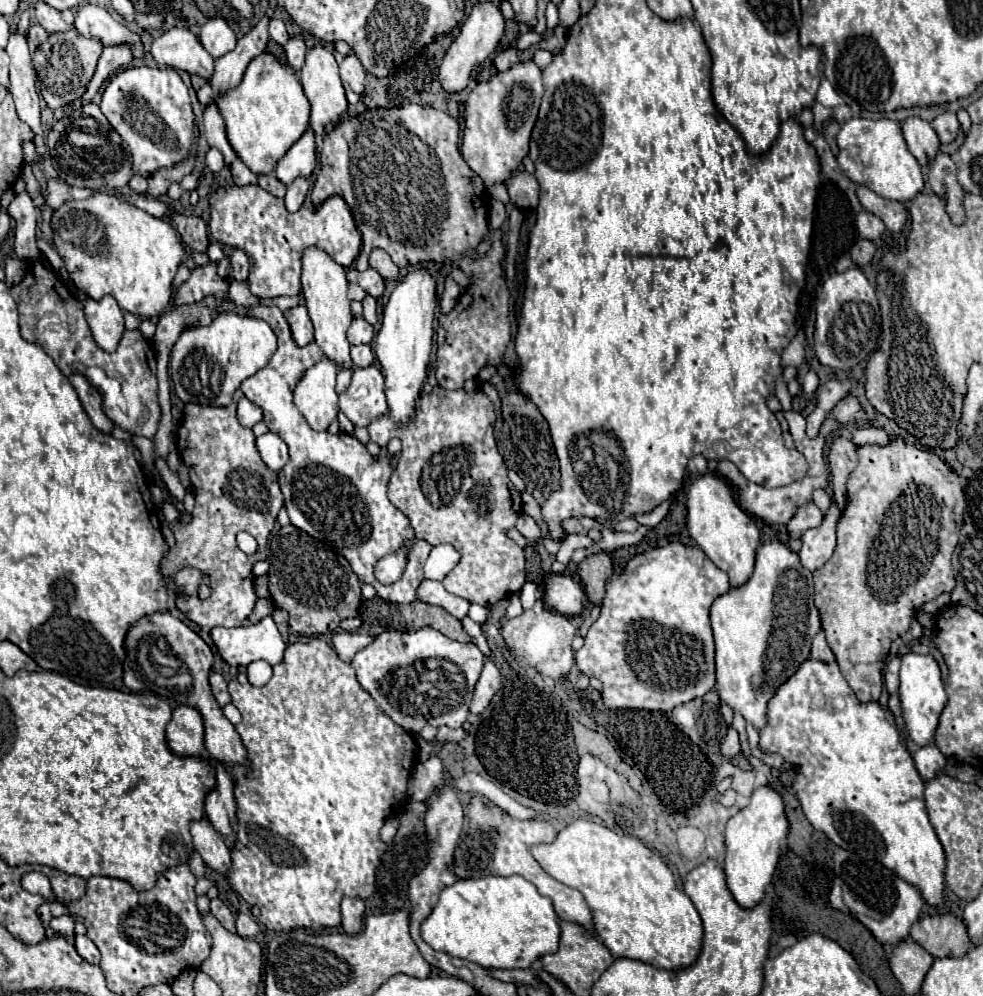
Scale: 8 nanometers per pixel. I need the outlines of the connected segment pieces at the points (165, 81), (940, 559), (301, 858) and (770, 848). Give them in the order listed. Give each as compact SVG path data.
M131 67L117 73L105 87L101 111L111 127L129 145L133 171L151 177L159 169L173 167L187 157L193 139L193 111L189 89L175 69Z
M889 437L887 445L859 445L855 447L857 451L857 467L855 471L851 471L849 475L849 483L847 483L847 507L843 509L839 521L837 521L837 547L833 551L833 557L819 569L813 573L813 581L815 581L815 605L819 609L821 615L821 623L823 623L823 631L827 637L827 643L841 667L843 677L847 679L849 687L853 689L853 693L857 695L859 701L867 703L867 701L877 701L883 689L883 665L885 659L889 655L889 647L891 643L901 637L905 631L909 631L911 621L913 621L913 613L917 607L937 599L941 593L953 591L955 587L955 575L953 575L953 567L951 567L951 557L953 551L957 547L959 541L959 531L961 531L961 523L965 521L965 509L967 509L967 501L963 495L963 487L961 487L961 477L933 451L923 449L923 447L915 447L905 443L901 437Z
M313 637L309 643L289 645L285 651L283 663L273 667L273 677L263 687L253 687L251 683L241 685L237 681L229 681L229 695L231 695L231 703L239 709L239 713L243 717L243 721L235 727L235 731L241 735L241 741L247 747L253 771L251 771L251 775L243 775L243 773L239 773L239 767L233 769L239 831L237 831L237 845L231 851L233 871L227 875L227 879L233 887L233 891L239 893L239 897L243 897L249 905L259 907L259 911L261 911L259 923L263 923L267 929L281 933L281 931L291 931L297 927L313 929L313 931L339 927L341 925L339 905L341 905L343 897L371 899L375 895L377 867L381 867L381 855L385 851L389 851L389 847L391 847L379 839L379 829L383 827L385 819L391 813L395 813L395 809L399 809L399 805L405 805L409 775L417 761L417 743L415 743L413 735L409 735L403 727L397 727L397 723L393 723L393 719L389 719L389 715L385 715L377 707L377 701L357 683L353 667L343 663L341 659L337 659L337 653L333 651L333 647L327 641L323 641L321 637Z
M767 785L757 787L751 795L749 807L741 809L735 817L729 819L725 829L725 847L727 847L725 881L733 899L743 909L753 909L763 901L779 861L781 841L785 839L787 831L789 831L789 823L783 811L781 795Z

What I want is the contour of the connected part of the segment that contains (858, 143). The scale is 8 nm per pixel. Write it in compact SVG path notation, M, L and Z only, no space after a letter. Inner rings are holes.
M849 119L849 121L845 121L841 125L841 131L837 135L837 145L839 145L837 161L839 161L841 171L853 183L867 185L871 191L875 191L883 199L895 199L899 203L905 203L905 201L911 201L923 189L921 165L917 163L917 159L907 149L903 133L901 133L901 125L897 121L891 121L891 119L877 119L877 121L871 121L871 119Z

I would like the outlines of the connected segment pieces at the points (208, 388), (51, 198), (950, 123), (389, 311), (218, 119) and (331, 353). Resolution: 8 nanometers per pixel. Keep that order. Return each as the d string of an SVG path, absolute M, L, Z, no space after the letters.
M223 311L213 319L211 325L183 331L175 343L169 359L169 373L175 393L183 403L227 407L241 381L265 367L275 351L277 335L265 321Z
M49 179L45 203L47 203L51 209L57 209L57 207L61 207L67 199L89 199L89 195L93 195L91 189L69 187L69 185L65 185L65 183L59 183L59 181L55 181L55 179Z
M945 111L945 113L937 115L931 125L933 125L935 133L939 135L941 143L951 143L957 135L957 129L959 129L959 121L957 121L955 113L951 113L951 111Z
M419 267L401 275L385 309L383 321L375 343L375 353L385 375L385 395L389 411L395 421L407 423L413 417L415 401L419 399L421 385L427 377L427 365L433 345L433 323L437 309L437 279L427 267Z
M207 105L205 109L205 119L203 119L203 125L205 125L205 137L209 141L211 147L217 147L223 157L225 157L225 165L231 165L235 161L235 151L231 149L229 141L227 141L227 133L225 133L225 121L217 109L217 105Z
M307 247L301 257L303 271L301 271L301 285L303 285L303 297L307 303L309 317L315 327L315 343L321 347L321 351L335 361L337 365L351 367L349 357L349 341L345 337L347 327L351 325L351 309L347 299L347 273L345 267L341 267L331 255L321 251L319 247Z

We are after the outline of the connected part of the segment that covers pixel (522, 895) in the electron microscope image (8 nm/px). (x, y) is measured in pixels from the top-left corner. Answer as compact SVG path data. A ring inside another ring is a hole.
M487 875L479 879L459 879L457 883L441 891L437 907L421 925L421 937L433 949L489 969L527 969L543 955L551 955L553 951L557 951L559 935L561 927L553 901L549 897L543 897L537 887L525 881L521 875Z

